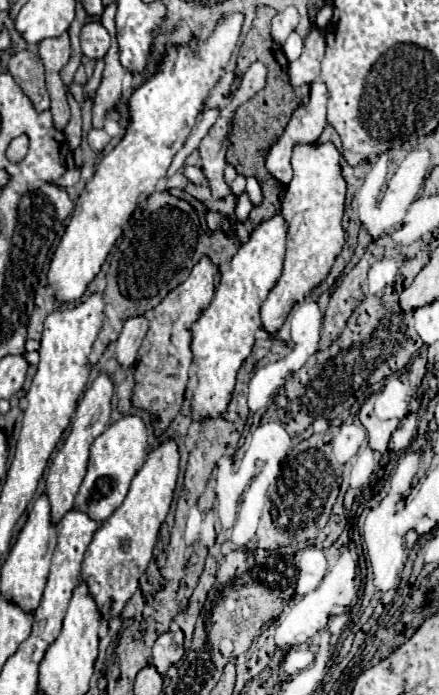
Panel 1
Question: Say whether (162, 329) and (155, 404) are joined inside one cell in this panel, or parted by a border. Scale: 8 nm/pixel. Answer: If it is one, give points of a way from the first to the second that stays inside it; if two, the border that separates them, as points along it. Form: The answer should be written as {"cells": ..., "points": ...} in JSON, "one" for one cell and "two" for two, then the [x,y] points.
{"cells":"one","points":[[159,404]]}

